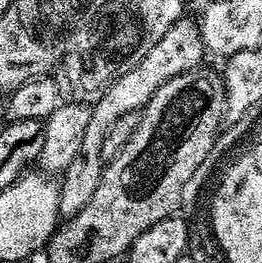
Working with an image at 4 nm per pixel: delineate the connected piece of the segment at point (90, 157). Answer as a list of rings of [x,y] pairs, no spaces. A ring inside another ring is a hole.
[[[181,18],[177,24],[170,26],[166,34],[162,34],[162,42],[134,66],[134,70],[126,70],[102,98],[98,98],[96,104],[91,105],[92,113],[90,114],[90,123],[87,124],[86,130],[82,134],[82,146],[78,146],[78,155],[74,162],[62,174],[60,185],[60,215],[67,218],[78,214],[86,202],[90,202],[94,190],[98,190],[98,182],[104,173],[106,161],[102,158],[102,142],[106,142],[106,134],[110,134],[110,126],[122,118],[122,114],[131,112],[140,112],[150,102],[150,98],[170,78],[174,78],[183,72],[191,72],[201,67],[203,56],[206,56],[206,49],[202,38],[200,37],[200,25],[195,19]]]

